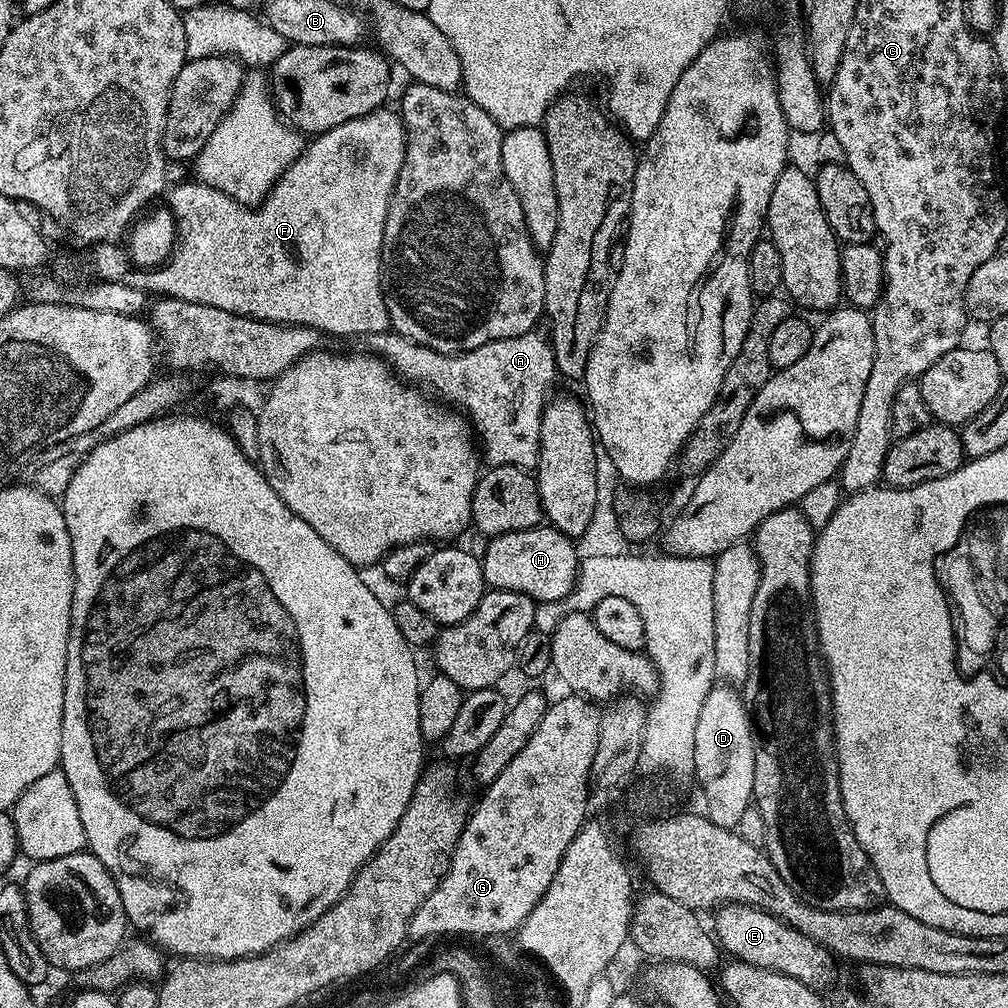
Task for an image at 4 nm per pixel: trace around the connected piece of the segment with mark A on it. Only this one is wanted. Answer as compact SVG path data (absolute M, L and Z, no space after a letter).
M389 330L372 333L367 337L366 348L379 356L401 380L433 397L441 396L436 398L459 409L474 429L485 465L509 464L532 470L540 456L544 405L553 391L552 383L558 380L552 345L545 337L543 340L536 335L530 331L518 338L495 340L469 352L444 356L438 350L430 350L430 346L422 346Z

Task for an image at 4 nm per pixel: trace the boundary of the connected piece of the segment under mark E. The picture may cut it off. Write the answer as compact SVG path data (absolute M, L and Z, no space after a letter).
M725 904L715 916L714 935L721 949L727 955L729 952L729 957L771 972L781 972L790 978L798 978L798 982L809 988L819 989L820 984L831 982L832 971L837 963L833 954L778 917L771 916L760 908L752 908L749 904Z

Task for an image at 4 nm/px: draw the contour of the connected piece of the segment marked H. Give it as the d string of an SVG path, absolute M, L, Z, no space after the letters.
M539 526L491 537L480 565L489 589L526 594L531 600L545 604L568 599L581 575L580 561L573 537L551 526Z

